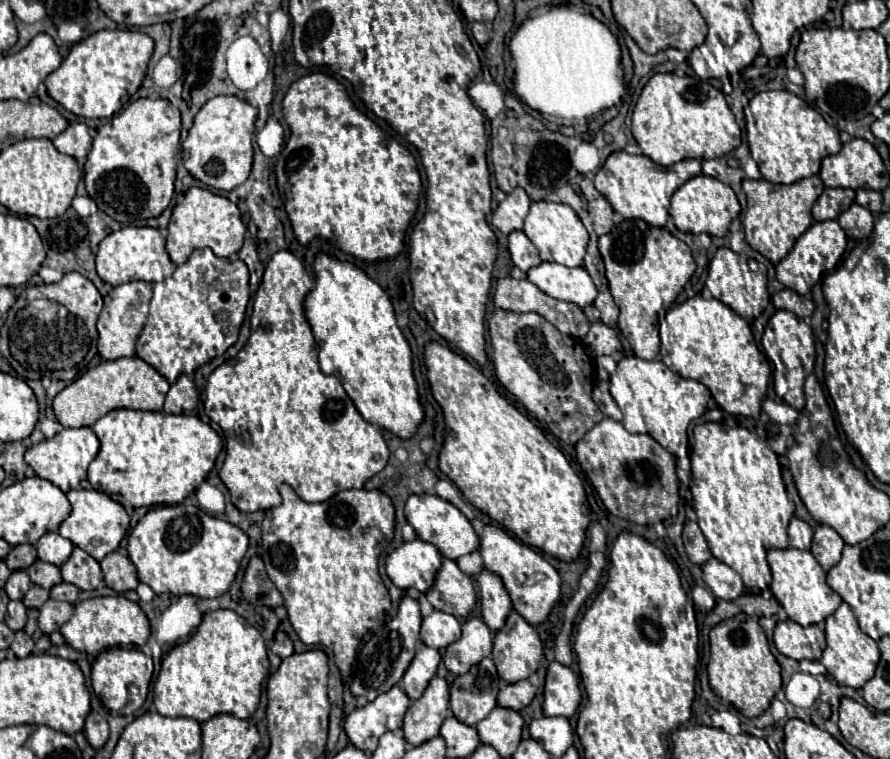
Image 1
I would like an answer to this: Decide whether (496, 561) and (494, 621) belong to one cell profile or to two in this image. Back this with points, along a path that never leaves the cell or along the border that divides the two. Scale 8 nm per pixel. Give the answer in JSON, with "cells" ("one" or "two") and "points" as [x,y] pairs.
{"cells":"two","points":[[483,568],[500,577],[504,588],[506,588],[510,595],[513,609]]}

